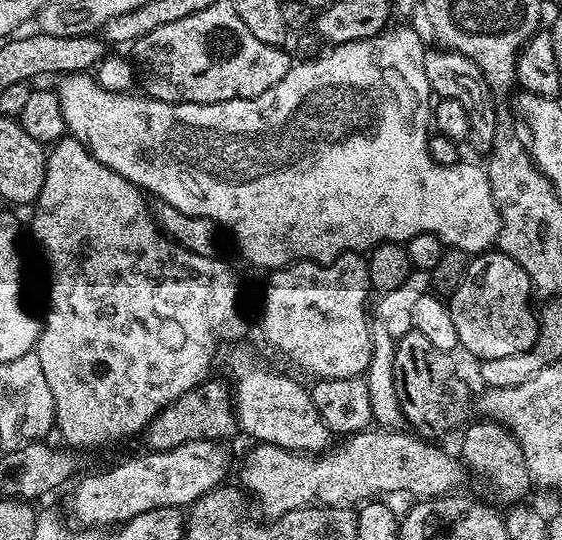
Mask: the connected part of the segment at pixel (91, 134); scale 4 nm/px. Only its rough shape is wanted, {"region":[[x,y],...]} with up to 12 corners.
{"region":[[411,27],[252,99],[57,86],[70,138],[255,267],[433,233],[487,172],[429,157]]}

